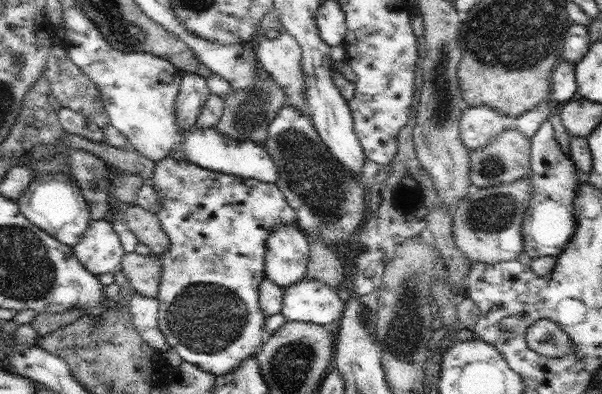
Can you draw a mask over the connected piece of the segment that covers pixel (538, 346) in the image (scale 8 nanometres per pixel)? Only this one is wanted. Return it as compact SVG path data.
M550 318L537 320L527 330L527 345L540 356L560 359L576 352L576 343L570 335Z

